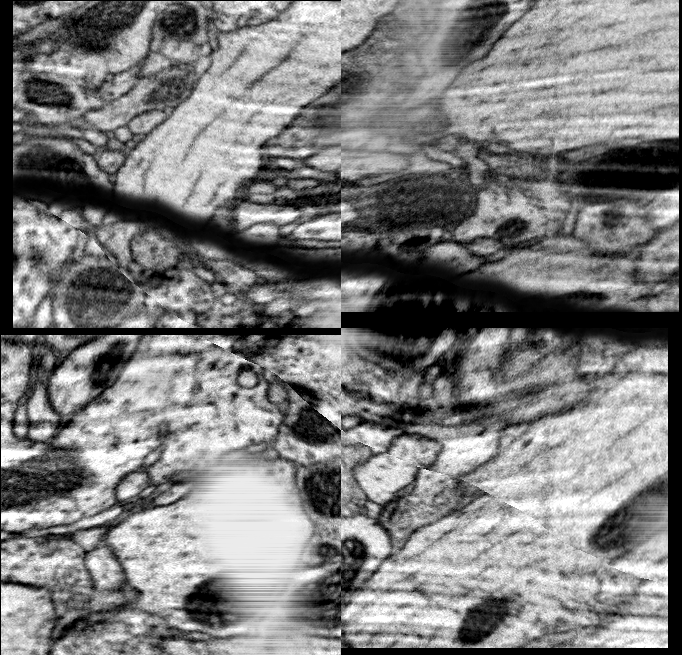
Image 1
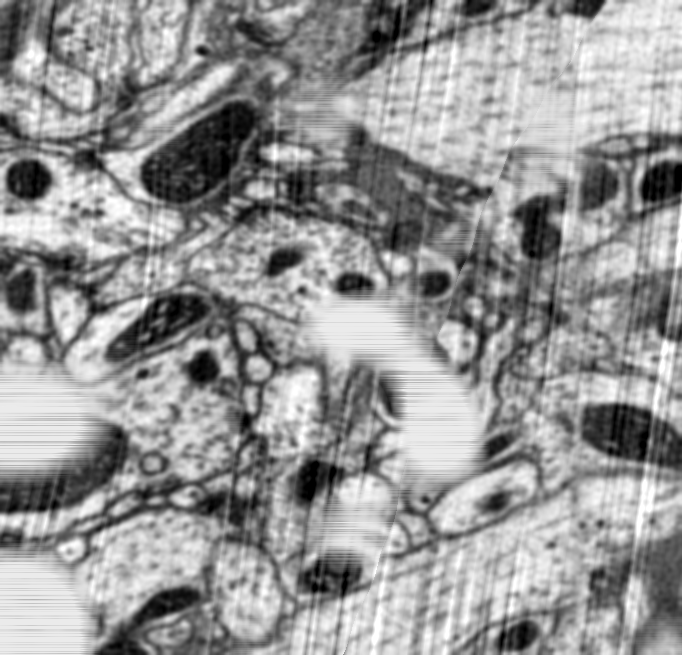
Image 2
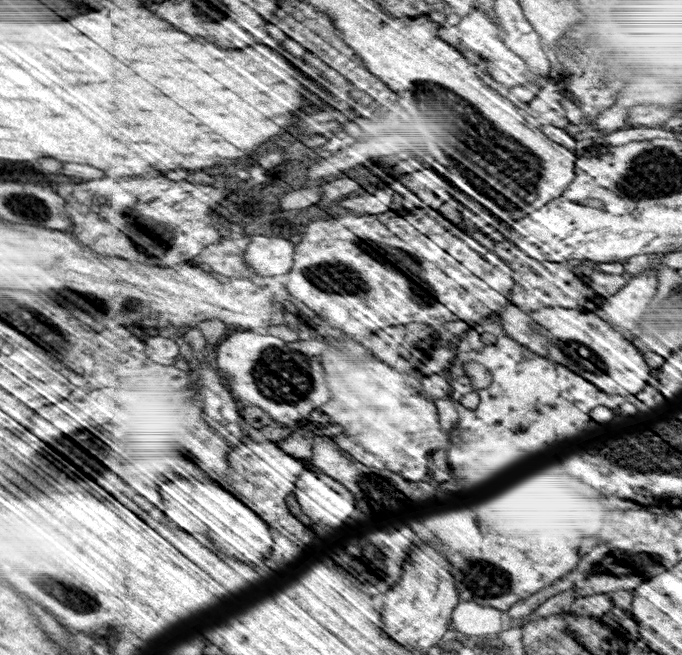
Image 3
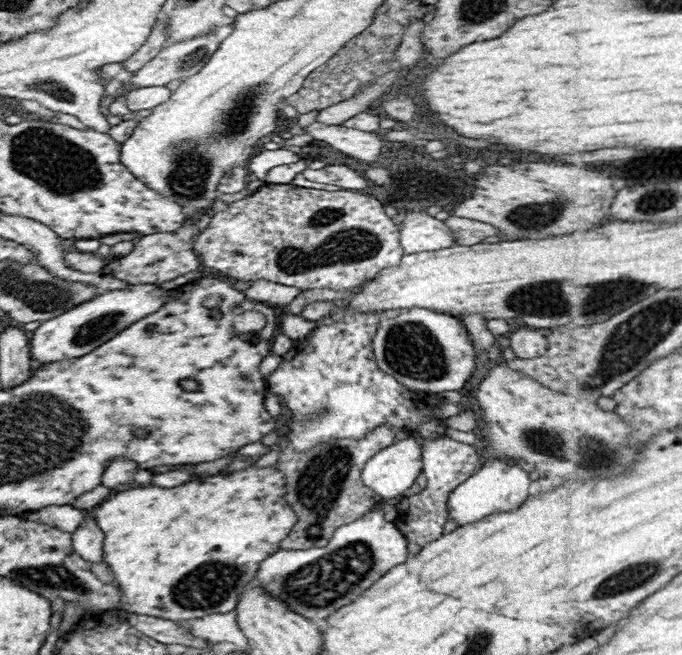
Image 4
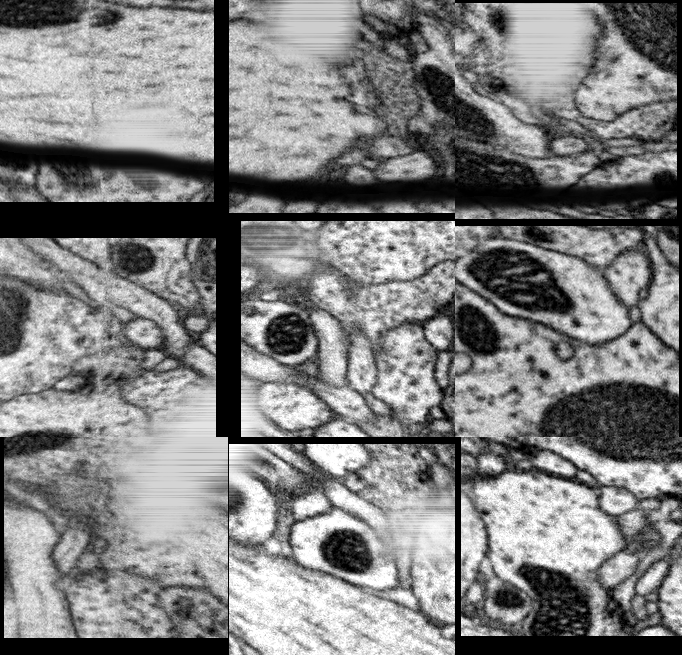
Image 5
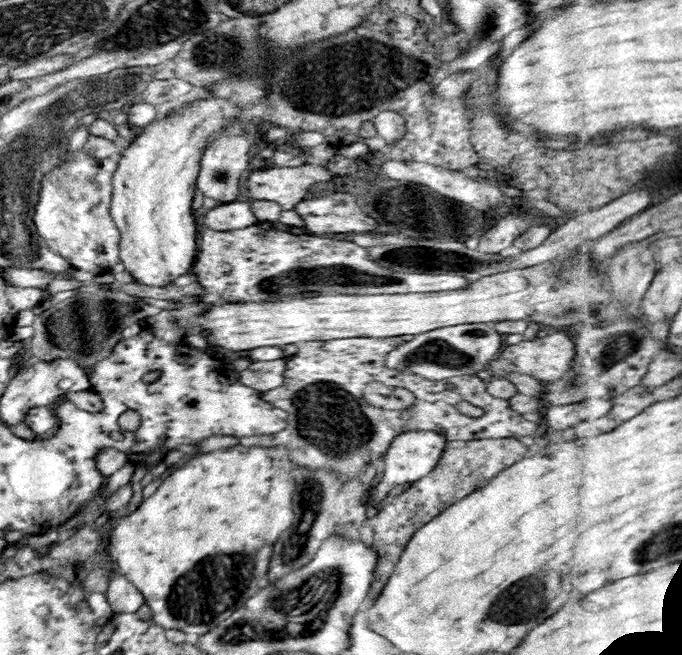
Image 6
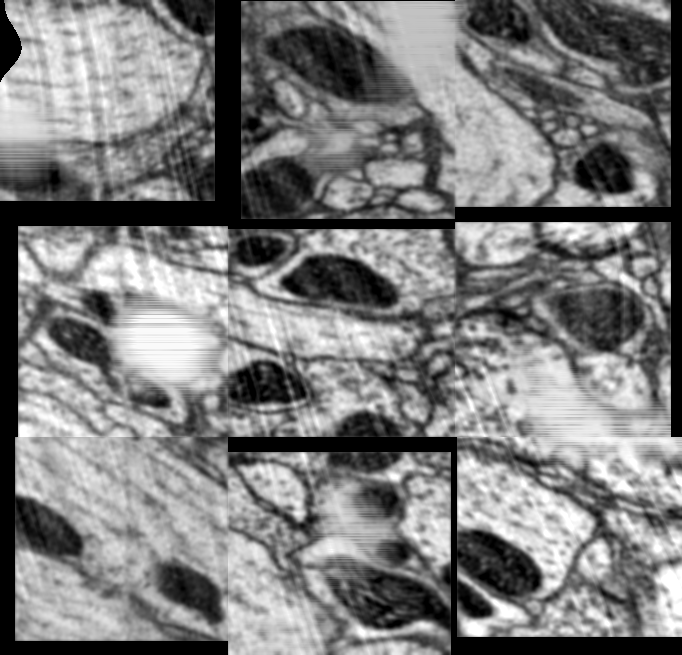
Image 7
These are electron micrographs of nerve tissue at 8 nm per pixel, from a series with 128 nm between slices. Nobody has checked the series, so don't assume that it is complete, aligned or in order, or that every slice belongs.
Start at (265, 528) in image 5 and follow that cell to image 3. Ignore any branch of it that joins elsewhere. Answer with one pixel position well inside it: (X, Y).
(230, 526)

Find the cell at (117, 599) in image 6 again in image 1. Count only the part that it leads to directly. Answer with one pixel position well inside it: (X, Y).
(104, 569)

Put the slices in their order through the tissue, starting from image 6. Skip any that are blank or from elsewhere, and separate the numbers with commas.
6, 7, 1, 4, 3, 2, 5

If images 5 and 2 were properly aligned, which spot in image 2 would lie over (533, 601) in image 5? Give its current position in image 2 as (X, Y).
(149, 635)

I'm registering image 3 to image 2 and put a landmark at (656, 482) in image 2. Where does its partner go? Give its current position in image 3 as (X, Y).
(37, 519)

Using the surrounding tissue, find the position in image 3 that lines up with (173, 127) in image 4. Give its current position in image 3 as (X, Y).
(520, 141)

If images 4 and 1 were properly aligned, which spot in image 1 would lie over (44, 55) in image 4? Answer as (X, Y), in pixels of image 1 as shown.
(53, 63)

